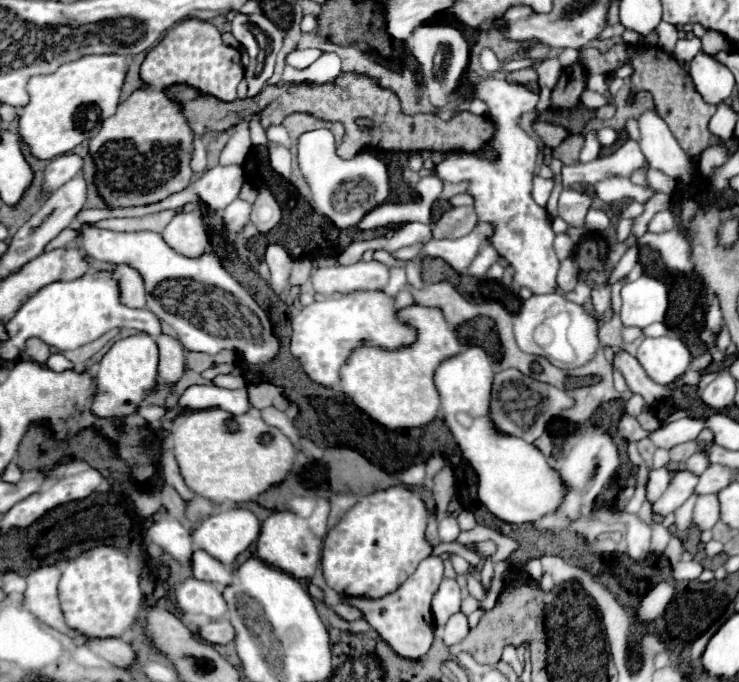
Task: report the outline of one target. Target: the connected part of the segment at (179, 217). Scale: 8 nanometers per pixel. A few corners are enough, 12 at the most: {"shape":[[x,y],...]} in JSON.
{"shape":[[198,210],[176,214],[162,238],[184,256],[206,250],[206,224]]}

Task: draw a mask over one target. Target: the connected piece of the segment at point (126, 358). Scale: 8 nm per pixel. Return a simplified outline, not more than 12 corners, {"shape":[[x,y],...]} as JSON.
{"shape":[[148,334],[118,340],[98,366],[92,412],[122,420],[156,384]]}

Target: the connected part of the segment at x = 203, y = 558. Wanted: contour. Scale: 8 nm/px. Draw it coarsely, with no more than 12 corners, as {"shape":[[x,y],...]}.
{"shape":[[194,552],[194,578],[232,584],[232,570],[208,552]]}

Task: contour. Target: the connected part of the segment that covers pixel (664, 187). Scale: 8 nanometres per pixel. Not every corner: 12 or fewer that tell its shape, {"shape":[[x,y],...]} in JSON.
{"shape":[[650,168],[648,186],[676,196],[676,182],[660,170]]}

